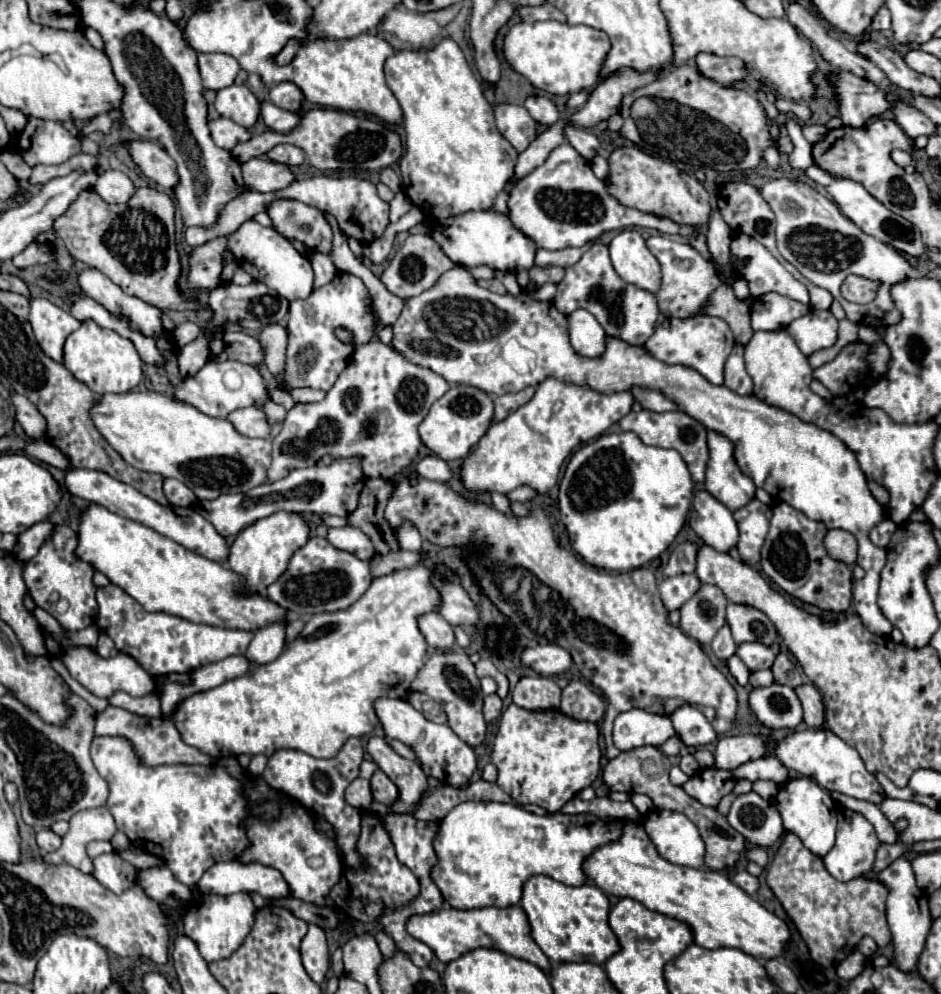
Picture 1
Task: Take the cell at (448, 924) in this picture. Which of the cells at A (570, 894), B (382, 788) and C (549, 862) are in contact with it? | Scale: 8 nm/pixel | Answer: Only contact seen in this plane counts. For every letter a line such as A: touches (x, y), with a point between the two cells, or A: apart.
A: touches (532, 936)
B: apart
C: touches (479, 907)

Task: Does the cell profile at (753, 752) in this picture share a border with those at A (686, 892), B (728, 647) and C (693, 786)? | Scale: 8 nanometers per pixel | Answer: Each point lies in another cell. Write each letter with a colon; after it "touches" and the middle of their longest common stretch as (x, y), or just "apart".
A: apart
B: apart
C: touches (722, 769)

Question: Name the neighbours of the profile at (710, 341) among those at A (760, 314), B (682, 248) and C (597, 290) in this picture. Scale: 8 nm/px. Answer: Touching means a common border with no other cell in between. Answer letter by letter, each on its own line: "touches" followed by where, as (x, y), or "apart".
A: apart
B: touches (680, 317)
C: touches (652, 332)

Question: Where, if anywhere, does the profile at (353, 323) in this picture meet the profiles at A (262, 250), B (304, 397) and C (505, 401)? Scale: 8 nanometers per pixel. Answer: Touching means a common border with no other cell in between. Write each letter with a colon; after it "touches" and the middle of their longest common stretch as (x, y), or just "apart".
A: touches (304, 298)
B: touches (307, 387)
C: apart

